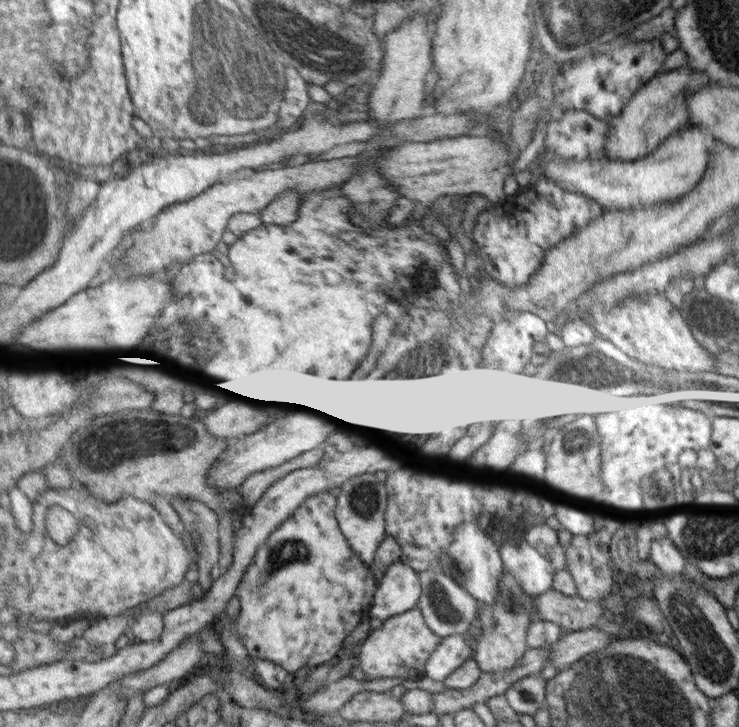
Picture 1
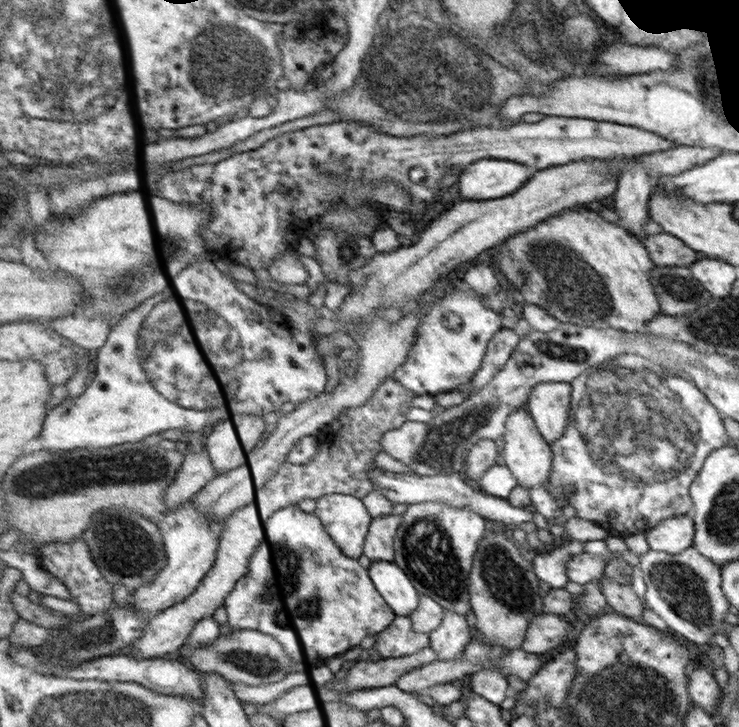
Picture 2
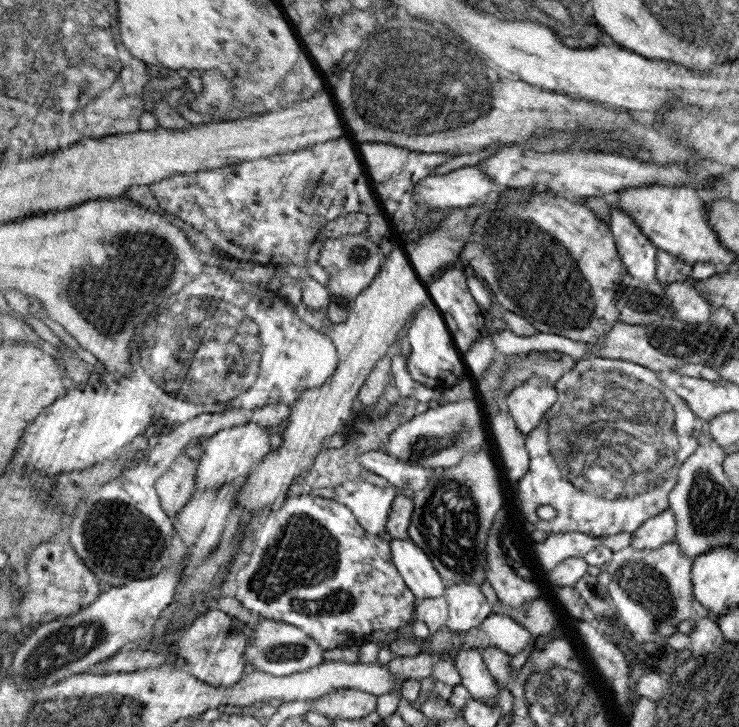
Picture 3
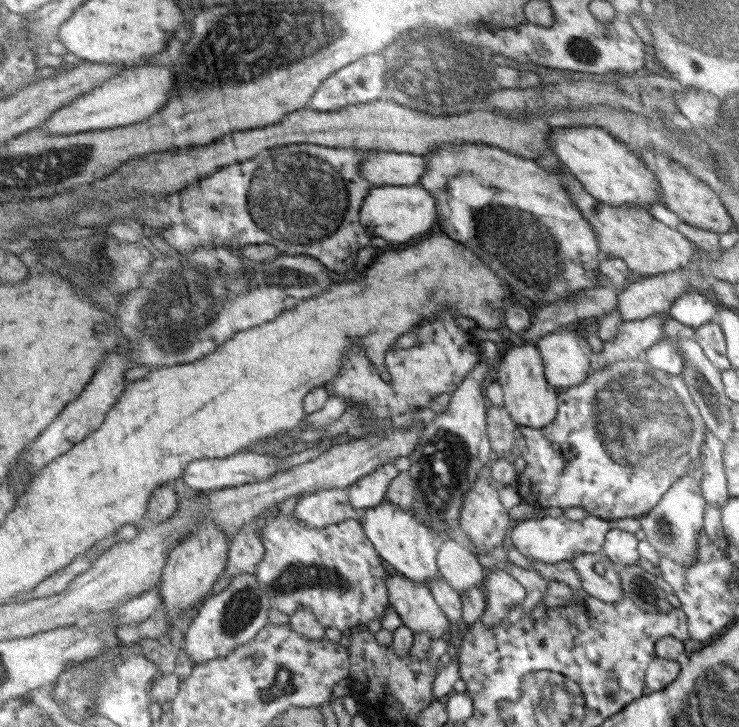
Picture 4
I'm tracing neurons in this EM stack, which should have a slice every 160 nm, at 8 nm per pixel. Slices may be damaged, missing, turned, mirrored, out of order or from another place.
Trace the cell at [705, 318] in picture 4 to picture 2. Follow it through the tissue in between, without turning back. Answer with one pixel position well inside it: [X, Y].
[717, 277]

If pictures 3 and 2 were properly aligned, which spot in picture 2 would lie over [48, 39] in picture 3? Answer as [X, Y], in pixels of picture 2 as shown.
[54, 56]

